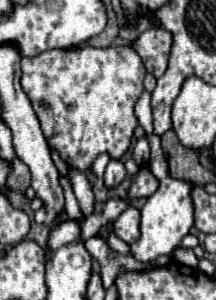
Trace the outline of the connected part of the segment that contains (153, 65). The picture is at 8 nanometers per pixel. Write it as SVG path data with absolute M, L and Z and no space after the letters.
M161 27L145 31L137 41L135 41L135 51L143 59L143 65L147 73L161 77L167 69L167 59L171 51L171 33L167 33Z

